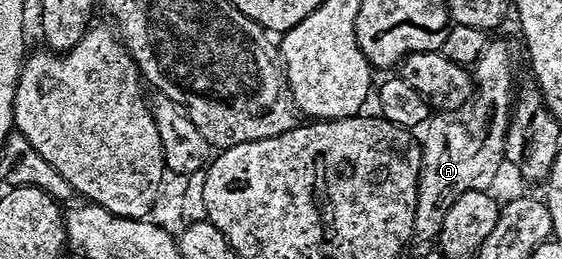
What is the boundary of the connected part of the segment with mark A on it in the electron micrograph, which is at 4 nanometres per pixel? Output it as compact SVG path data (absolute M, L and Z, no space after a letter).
M503 40L486 43L473 66L474 91L454 114L441 112L426 123L421 136L420 178L417 181L413 238L417 242L434 241L452 204L464 192L488 190L504 160L506 130L515 97L513 54Z

